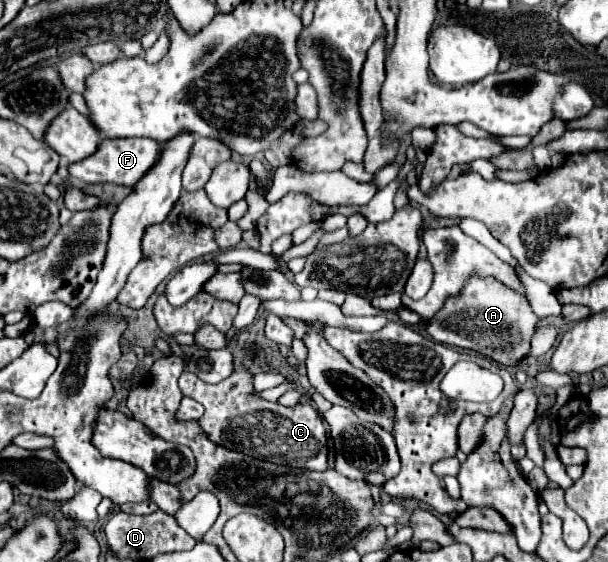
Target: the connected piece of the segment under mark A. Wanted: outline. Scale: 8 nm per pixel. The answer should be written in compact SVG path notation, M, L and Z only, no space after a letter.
M473 278L463 288L459 298L449 298L445 302L443 310L439 310L435 314L435 318L431 322L427 322L427 332L435 342L479 352L479 354L483 354L483 356L487 356L487 358L491 358L491 360L495 360L495 362L499 362L503 366L515 366L529 352L529 340L531 340L533 332L535 332L535 322L539 322L537 314L533 312L531 304L517 290L507 288L505 284L497 282L495 278L485 278L485 280Z

